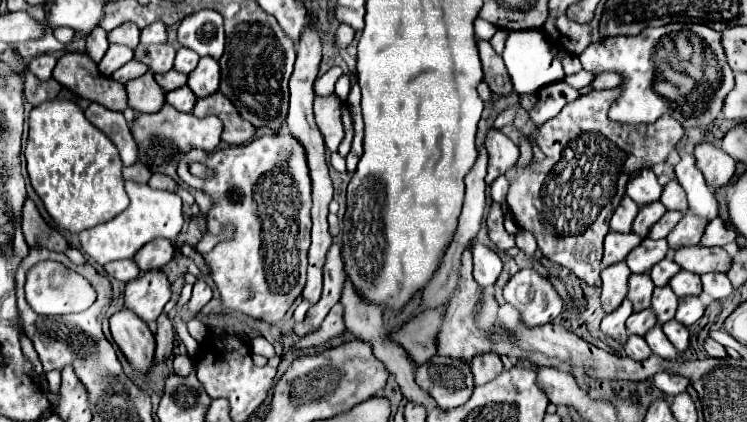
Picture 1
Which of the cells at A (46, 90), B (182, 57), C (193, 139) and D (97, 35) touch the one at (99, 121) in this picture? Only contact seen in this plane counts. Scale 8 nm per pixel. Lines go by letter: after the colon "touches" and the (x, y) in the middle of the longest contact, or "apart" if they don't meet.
A: apart
B: apart
C: touches (134, 141)
D: apart

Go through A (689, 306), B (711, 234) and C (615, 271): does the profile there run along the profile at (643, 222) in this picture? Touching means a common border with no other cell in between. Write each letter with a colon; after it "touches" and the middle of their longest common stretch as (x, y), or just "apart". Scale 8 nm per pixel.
A: apart
B: apart
C: apart

